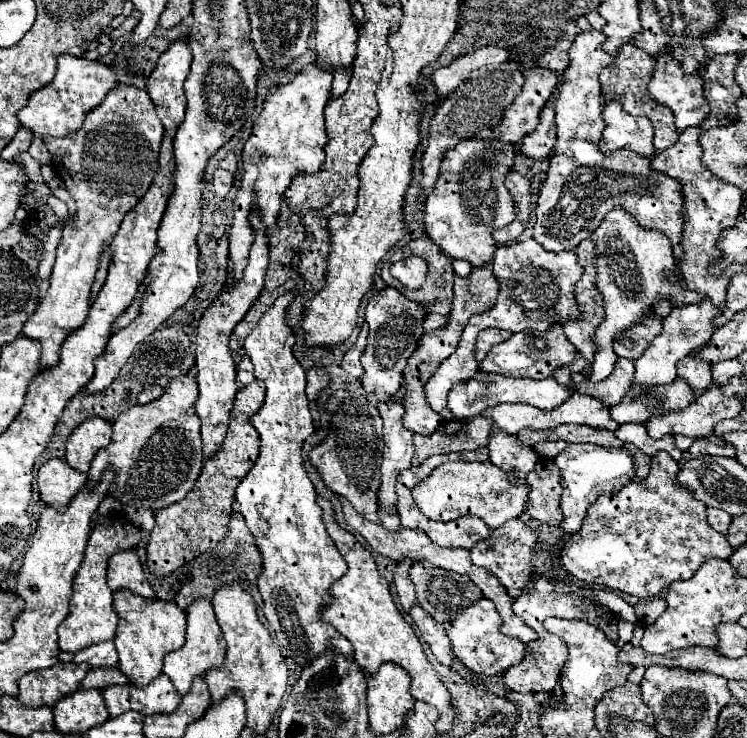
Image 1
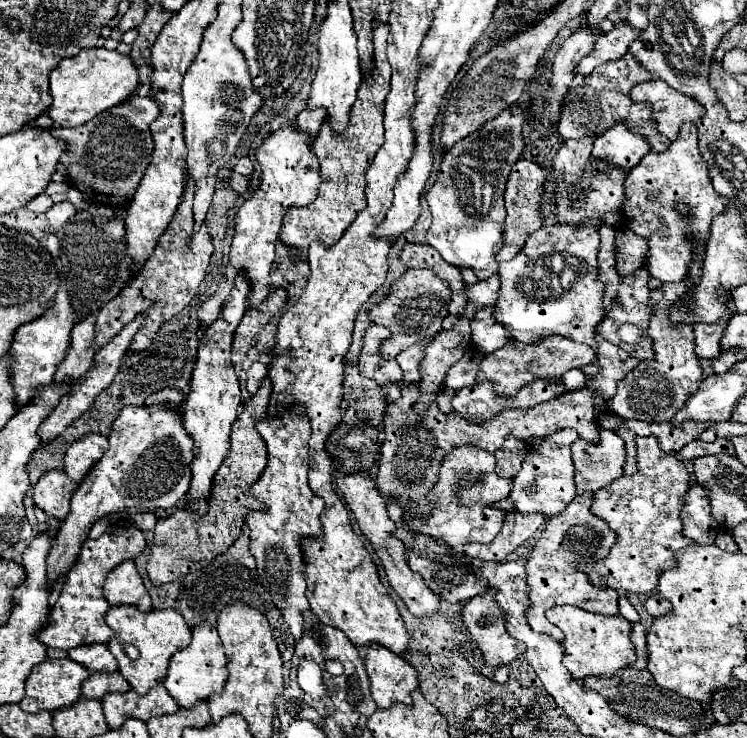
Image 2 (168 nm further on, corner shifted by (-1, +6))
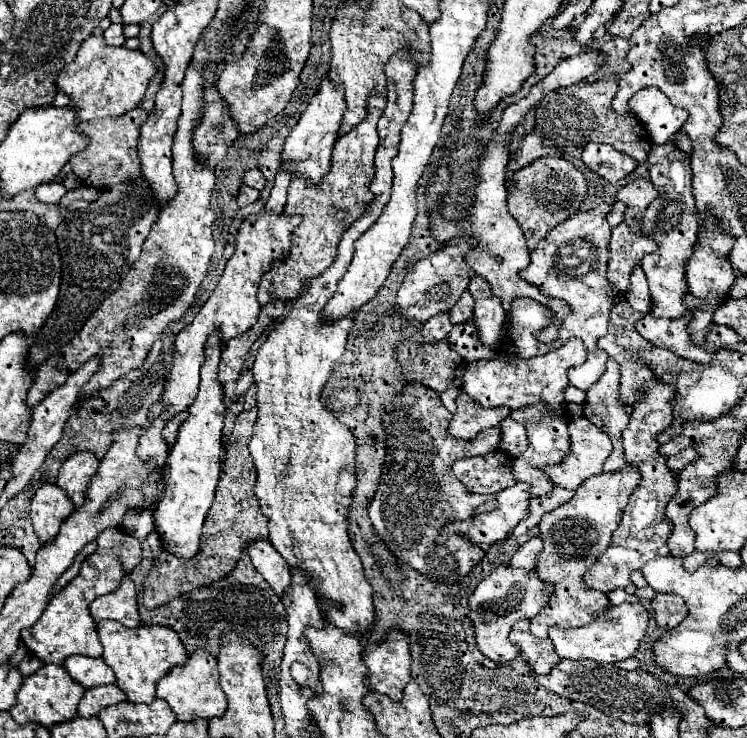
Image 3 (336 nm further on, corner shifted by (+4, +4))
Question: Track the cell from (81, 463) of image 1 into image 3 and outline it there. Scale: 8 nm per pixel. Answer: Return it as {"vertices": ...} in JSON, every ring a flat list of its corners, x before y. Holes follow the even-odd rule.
{"vertices":[[78,452,62,464,56,484,66,492,70,502,76,508,80,508,86,500,88,484,96,472,98,472,98,460,90,452]]}

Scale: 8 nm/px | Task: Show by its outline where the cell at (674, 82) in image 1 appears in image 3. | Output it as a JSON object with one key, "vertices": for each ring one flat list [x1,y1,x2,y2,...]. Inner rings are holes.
{"vertices":[[658,88,638,90,628,104,638,118,646,122,648,134,656,144,666,144,688,118,688,112,674,108]]}

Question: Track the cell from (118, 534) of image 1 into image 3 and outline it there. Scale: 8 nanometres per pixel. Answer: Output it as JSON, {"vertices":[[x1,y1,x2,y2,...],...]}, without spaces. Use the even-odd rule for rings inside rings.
{"vertices":[[106,528,98,538,98,548,94,554,90,554,80,568,80,574,66,586,58,596,50,600,44,614,38,618,34,626,30,626,26,632,22,632,22,640,26,648,40,658,44,664,64,664,64,660,72,654,82,654,90,658,102,656,102,644,98,640,96,624,90,616,90,604,108,592,114,592,122,578,132,572,142,560,142,548,140,542,126,534,122,528]]}

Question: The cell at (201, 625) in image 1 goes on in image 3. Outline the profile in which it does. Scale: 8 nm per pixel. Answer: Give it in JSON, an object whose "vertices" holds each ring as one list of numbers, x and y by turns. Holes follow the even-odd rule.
{"vertices":[[204,650,194,652,188,658,186,666,174,668,170,674,160,678,156,686,156,696,170,704,178,722,188,722,196,718,204,718,204,720,222,718,226,712,226,696,220,688,220,674,216,668,216,660]]}

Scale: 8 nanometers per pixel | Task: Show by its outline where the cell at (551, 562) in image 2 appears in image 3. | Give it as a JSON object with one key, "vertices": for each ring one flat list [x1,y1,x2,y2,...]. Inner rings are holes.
{"vertices":[[626,464,622,472,598,474,588,478,574,496,556,508,554,512,546,514,540,522,540,536,544,540,544,550,538,556,536,572,542,580,552,582,556,592,552,594,550,602,544,610,530,620,530,630,536,638,548,638,548,628,578,628,594,620,602,610,610,608,606,594,594,592,584,584,584,570,588,570,598,554,602,554,610,546,610,538,620,524,620,516,624,506,628,504,630,492,640,484,640,472]]}

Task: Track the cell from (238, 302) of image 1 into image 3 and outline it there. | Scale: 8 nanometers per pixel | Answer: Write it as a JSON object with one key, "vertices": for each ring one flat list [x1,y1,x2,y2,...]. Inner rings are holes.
{"vertices":[[210,336,206,346,206,360,200,370,200,390,190,404,190,416,180,426,180,436,168,456,168,480,162,500,154,510,154,528,164,542,164,548,178,558,192,558,198,552,202,522,214,500,216,484,220,478,220,454,222,454,222,426,224,426,224,390,218,382,218,362,220,362,220,340]]}

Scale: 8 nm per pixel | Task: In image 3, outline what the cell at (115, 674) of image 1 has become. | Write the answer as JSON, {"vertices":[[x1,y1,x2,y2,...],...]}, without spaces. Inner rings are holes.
{"vertices":[[116,684,88,688,84,692,84,698,78,704,78,716,84,716,84,718,98,716,100,710,114,706,118,702,124,702,124,700,126,700,126,694]]}

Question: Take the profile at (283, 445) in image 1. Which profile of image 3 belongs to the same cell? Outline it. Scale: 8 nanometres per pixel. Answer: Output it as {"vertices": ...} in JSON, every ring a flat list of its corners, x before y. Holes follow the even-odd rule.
{"vertices":[[254,540,248,544,248,554,252,558,254,568,264,576,270,588,282,596,282,590,290,586,290,568,286,560,276,552,276,548,268,540]]}

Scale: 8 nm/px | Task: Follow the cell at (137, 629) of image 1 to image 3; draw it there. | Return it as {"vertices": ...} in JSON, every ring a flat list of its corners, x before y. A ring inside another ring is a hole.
{"vertices":[[102,620,98,624,100,644,104,648,102,660,114,670,118,688,128,696,130,702,150,704,156,696,156,684,162,676,166,676,172,668,186,664,188,654,178,638,166,626,138,626,126,628,114,620]]}

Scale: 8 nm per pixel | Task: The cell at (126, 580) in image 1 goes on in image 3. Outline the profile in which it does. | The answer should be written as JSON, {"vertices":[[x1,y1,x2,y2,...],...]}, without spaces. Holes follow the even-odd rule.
{"vertices":[[126,576,118,590,96,598,90,604,90,614,96,624,102,620,116,620,128,628,138,628,138,604,136,604,136,588,134,582]]}

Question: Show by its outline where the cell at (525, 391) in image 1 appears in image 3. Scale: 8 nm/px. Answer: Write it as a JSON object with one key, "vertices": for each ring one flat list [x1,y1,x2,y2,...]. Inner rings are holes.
{"vertices":[[460,392,456,406,458,410,448,426,448,432,460,440,470,440,478,432,498,426,500,420,510,414,508,408,480,408,480,404,476,404,466,392]]}

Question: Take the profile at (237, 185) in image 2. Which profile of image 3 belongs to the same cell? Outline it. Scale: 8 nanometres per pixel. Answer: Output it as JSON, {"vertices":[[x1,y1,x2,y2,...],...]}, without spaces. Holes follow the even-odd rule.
{"vertices":[[242,184,242,186,240,186,240,194,238,194,238,206,252,204,252,202,256,202,258,198,260,198,260,192,258,192,258,190,254,190,254,188,246,186,246,184]]}

